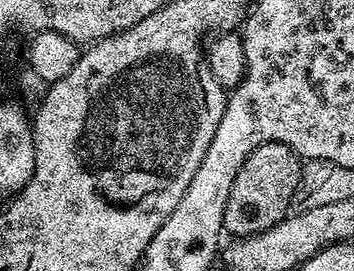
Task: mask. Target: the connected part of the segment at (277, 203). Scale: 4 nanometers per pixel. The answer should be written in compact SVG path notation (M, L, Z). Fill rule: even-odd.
M265 143L254 151L236 174L225 207L223 229L234 238L255 236L276 225L289 213L302 177L302 160L287 144Z

